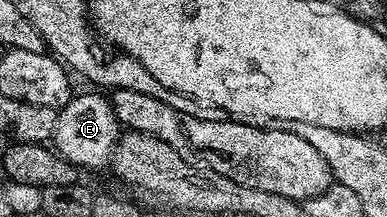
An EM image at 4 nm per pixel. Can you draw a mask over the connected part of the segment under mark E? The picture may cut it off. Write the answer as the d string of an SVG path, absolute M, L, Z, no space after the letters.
M76 92L70 103L58 110L57 127L53 138L55 152L83 171L99 169L102 165L104 168L115 153L115 145L121 136L121 126L110 100L102 92L91 92L95 93Z

